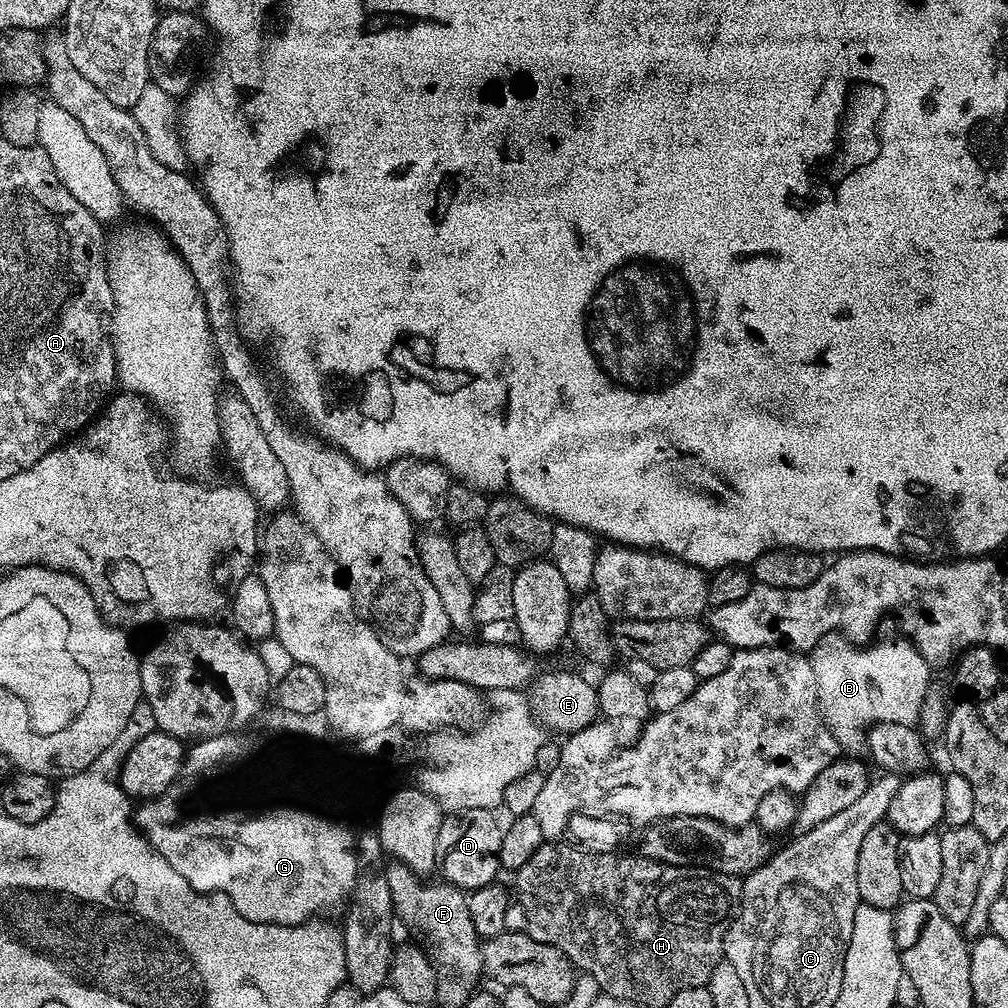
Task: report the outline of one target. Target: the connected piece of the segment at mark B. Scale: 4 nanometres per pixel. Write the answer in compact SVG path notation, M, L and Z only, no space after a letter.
M831 632L812 647L810 659L814 666L814 682L818 682L820 709L824 711L824 718L832 729L837 745L843 751L844 748L848 751L845 753L863 753L866 748L866 733L874 724L902 722L915 725L920 719L922 702L930 687L930 681L928 681L930 666L922 658L919 650L912 645L911 640L899 639L877 639L867 646L857 646L847 636L839 632Z

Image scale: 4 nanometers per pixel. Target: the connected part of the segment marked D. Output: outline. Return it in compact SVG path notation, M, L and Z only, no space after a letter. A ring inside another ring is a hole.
M475 808L474 810L462 810L461 812L449 812L445 815L440 833L438 834L438 846L436 847L436 859L438 861L438 872L447 883L461 890L475 890L486 887L497 879L496 872L501 871L500 847L502 846L502 824L496 821L497 813L486 808Z

